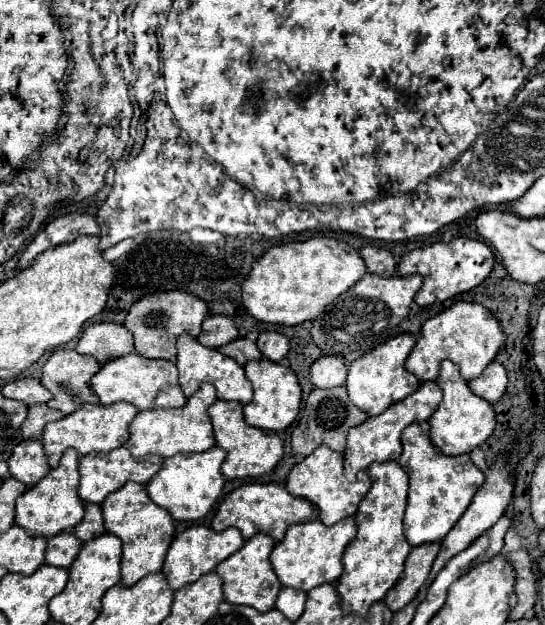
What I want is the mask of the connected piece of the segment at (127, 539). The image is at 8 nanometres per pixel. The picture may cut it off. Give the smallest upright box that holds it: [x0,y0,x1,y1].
[102,481,174,587]

